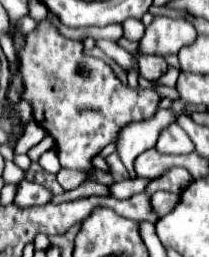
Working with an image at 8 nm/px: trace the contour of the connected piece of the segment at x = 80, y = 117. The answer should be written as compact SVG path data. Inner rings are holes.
M50 20L38 22L36 28L26 34L26 44L18 56L24 84L22 100L32 106L38 124L56 140L62 168L90 170L92 156L114 142L122 126L150 118L156 112L156 92L122 84L104 60L86 56L84 44L62 36ZM82 68L88 72L84 74Z

